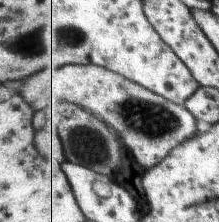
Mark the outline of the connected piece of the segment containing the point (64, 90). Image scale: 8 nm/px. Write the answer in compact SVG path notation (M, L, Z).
M69 64L63 68L47 68L38 71L21 81L17 91L34 112L37 112L37 109L40 110L41 107L45 107L47 99L55 99L55 105L61 102L69 102L93 112L98 118L101 118L121 133L123 143L127 145L127 149L137 158L137 161L146 171L163 161L177 145L199 135L197 132L198 119L184 105L170 102L166 97L139 85L139 83L129 78L123 77L120 73L115 73L113 70L95 64Z

